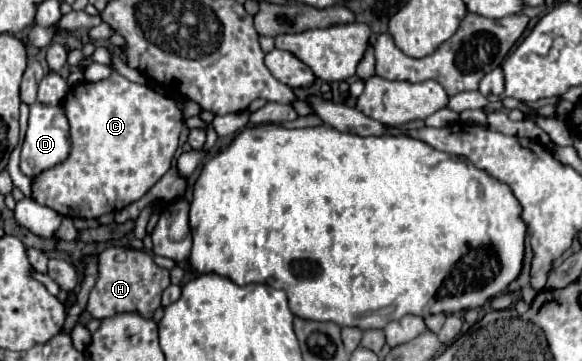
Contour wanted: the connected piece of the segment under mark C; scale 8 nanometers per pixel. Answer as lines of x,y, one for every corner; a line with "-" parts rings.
112,70
112,74
102,82
90,82
90,90
88,82
72,86
62,106
70,124
72,150
66,162
60,162
32,178
32,198
38,204
68,218
98,218
140,200
168,172
184,124
182,110
172,98
166,98
144,84
134,84

